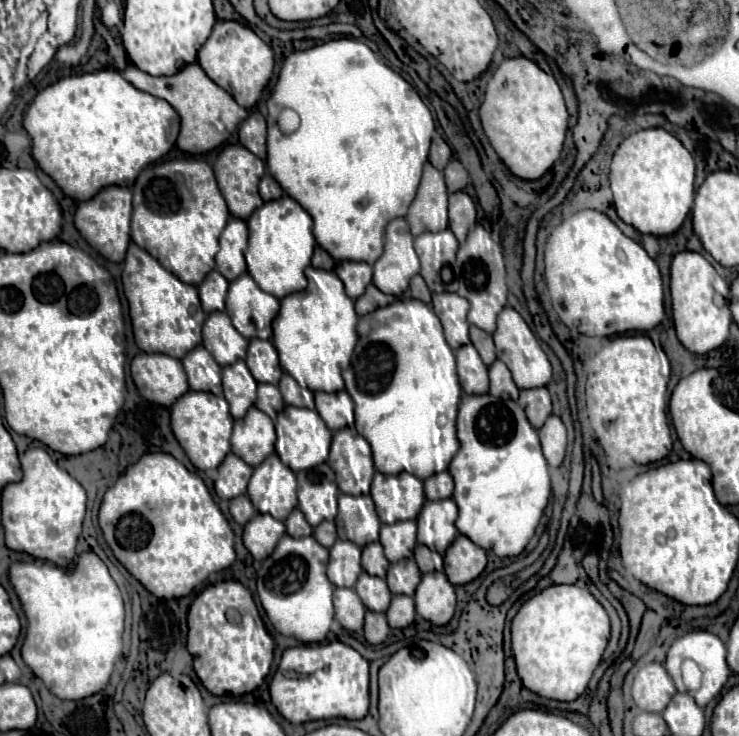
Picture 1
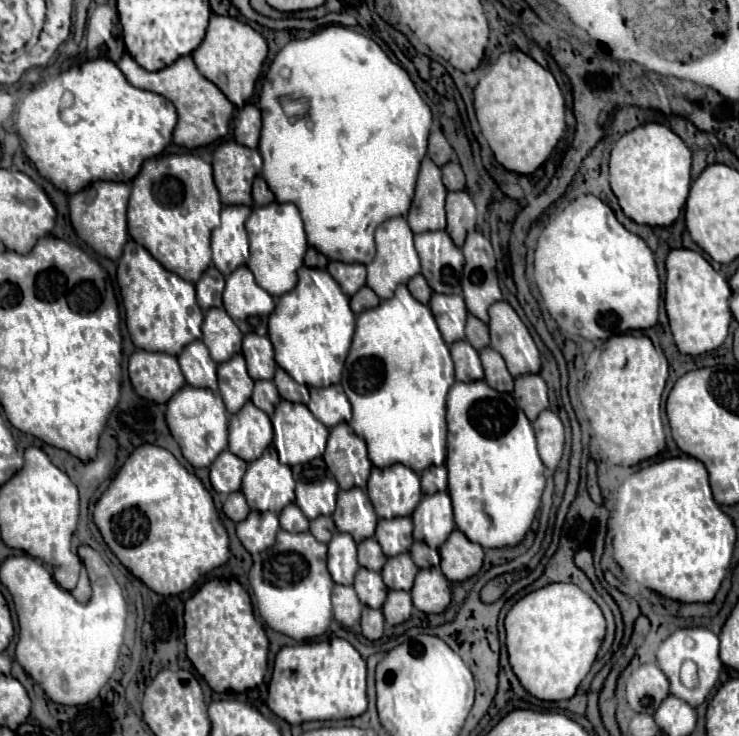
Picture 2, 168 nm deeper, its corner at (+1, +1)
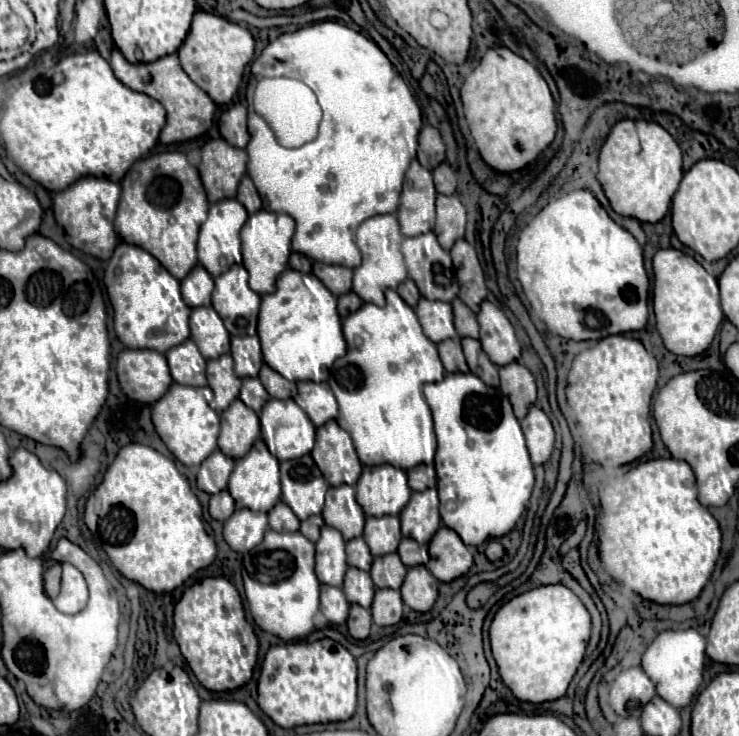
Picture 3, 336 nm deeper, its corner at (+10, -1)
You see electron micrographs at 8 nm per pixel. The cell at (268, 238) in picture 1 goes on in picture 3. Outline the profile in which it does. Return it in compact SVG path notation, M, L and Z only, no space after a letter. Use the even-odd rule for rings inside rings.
M260 210L248 216L240 236L242 236L242 258L244 266L250 274L248 284L258 294L268 294L272 288L276 288L276 276L284 272L290 258L290 240L294 234L294 220L288 214L276 214L268 210ZM250 264L250 268L248 268Z

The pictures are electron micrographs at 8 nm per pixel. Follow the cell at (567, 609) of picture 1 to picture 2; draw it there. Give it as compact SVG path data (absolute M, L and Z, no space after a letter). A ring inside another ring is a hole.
M549 584L527 596L523 596L505 618L507 630L507 652L513 672L517 674L523 688L539 700L557 702L573 698L577 686L591 670L595 656L605 638L605 616L597 602L593 602L579 586L575 584Z

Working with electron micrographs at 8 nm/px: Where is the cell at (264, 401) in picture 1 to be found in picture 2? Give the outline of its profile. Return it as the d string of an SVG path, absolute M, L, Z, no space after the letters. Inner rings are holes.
M261 380L261 382L255 382L255 390L253 390L253 396L251 396L251 402L261 408L265 414L273 414L275 412L275 406L279 404L279 392L275 388L275 384L271 380Z

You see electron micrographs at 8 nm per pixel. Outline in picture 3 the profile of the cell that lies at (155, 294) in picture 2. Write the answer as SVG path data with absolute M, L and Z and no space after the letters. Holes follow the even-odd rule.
M120 242L108 260L104 284L114 308L114 330L128 348L150 348L168 352L190 338L190 308L180 296L180 282L146 250Z

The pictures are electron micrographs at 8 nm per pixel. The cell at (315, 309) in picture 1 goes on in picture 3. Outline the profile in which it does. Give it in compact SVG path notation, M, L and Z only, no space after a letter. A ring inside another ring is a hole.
M290 268L278 276L276 290L262 296L258 338L262 344L264 362L292 382L324 382L334 360L342 358L346 352L336 298L314 274L302 274Z

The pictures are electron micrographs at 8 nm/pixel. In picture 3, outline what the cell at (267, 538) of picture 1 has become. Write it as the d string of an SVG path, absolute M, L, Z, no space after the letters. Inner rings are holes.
M248 508L236 510L224 522L224 540L234 552L248 552L264 538L268 530L268 516Z

